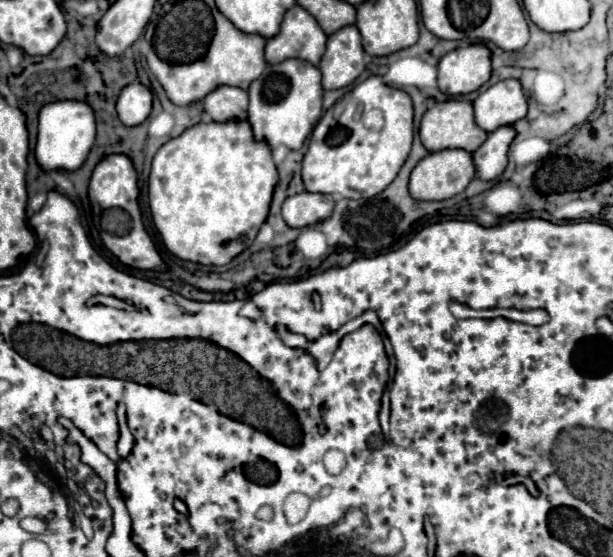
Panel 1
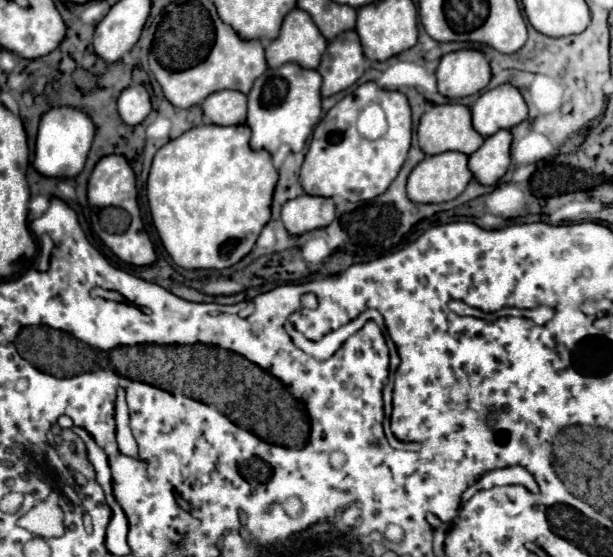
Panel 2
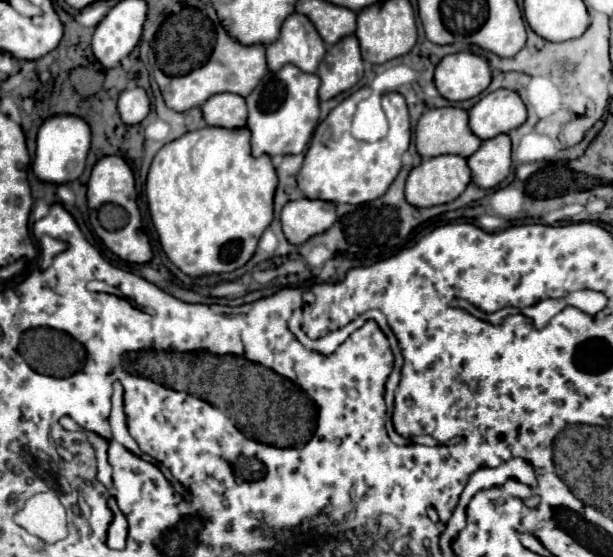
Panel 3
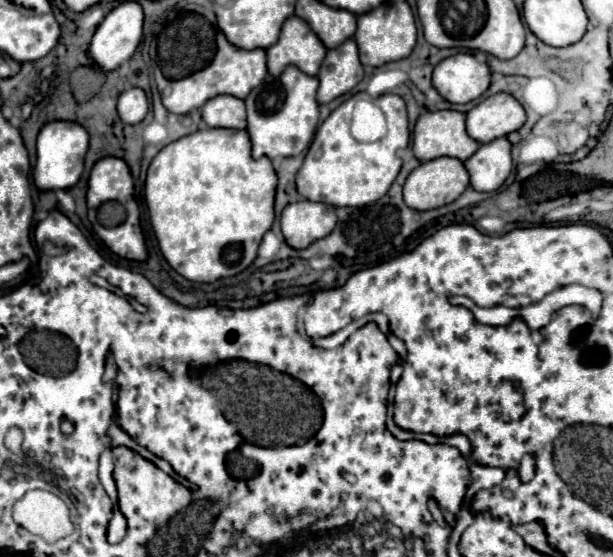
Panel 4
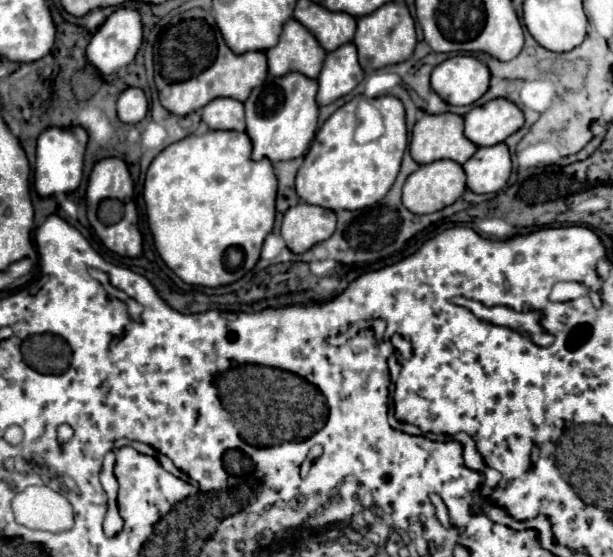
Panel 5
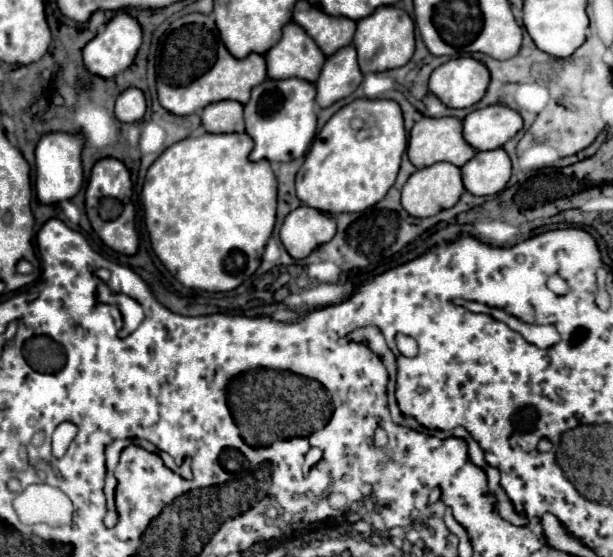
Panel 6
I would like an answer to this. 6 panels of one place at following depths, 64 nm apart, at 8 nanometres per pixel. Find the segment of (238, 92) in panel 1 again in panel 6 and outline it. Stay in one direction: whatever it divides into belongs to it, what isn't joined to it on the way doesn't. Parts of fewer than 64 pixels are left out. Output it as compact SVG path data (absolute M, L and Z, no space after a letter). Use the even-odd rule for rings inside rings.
M220 100L202 110L202 124L208 132L244 132L242 104L234 100Z

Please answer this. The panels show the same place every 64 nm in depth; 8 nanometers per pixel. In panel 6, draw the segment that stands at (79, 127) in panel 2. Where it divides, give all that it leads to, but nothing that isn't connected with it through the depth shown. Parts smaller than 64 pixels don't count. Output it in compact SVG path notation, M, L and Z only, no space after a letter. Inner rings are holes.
M52 132L44 134L36 146L36 196L42 204L54 204L68 200L78 194L82 186L82 154L84 136L82 134L68 134L68 132Z

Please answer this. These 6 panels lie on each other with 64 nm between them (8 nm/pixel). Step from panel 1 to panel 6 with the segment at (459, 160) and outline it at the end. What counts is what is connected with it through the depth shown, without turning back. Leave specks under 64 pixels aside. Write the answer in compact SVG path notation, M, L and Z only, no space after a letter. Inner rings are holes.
M436 162L432 166L416 170L408 178L408 182L402 188L402 206L408 214L426 218L426 216L438 214L444 208L452 208L458 202L458 198L462 196L462 192L464 192L464 182L462 182L460 168L450 162Z

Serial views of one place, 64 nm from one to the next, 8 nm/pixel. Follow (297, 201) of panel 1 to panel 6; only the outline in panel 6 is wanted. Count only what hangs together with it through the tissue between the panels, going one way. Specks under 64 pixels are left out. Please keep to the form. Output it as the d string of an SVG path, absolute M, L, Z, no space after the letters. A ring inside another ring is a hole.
M298 206L282 224L280 240L288 254L296 260L306 258L316 246L332 240L336 234L336 220L332 214L310 206Z

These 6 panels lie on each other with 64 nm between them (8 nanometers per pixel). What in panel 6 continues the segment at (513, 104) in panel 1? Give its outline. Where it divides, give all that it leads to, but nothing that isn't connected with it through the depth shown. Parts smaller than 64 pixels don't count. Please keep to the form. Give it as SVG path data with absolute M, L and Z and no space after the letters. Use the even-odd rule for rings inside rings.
M492 104L478 108L464 118L464 140L474 150L500 148L522 128L522 116L504 106Z

